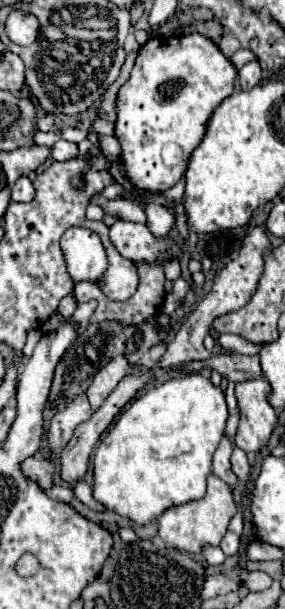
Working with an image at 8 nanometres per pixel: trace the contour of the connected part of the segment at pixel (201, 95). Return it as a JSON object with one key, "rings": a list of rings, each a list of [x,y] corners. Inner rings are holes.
{"rings":[[[186,34],[186,36],[154,36],[150,38],[138,52],[136,64],[128,82],[120,88],[116,98],[116,122],[114,136],[122,146],[120,162],[128,180],[140,190],[166,190],[174,186],[184,170],[188,156],[194,146],[202,142],[202,134],[206,132],[206,122],[214,112],[214,106],[228,98],[234,90],[236,68],[232,62],[220,52],[220,48],[202,34]]]}

